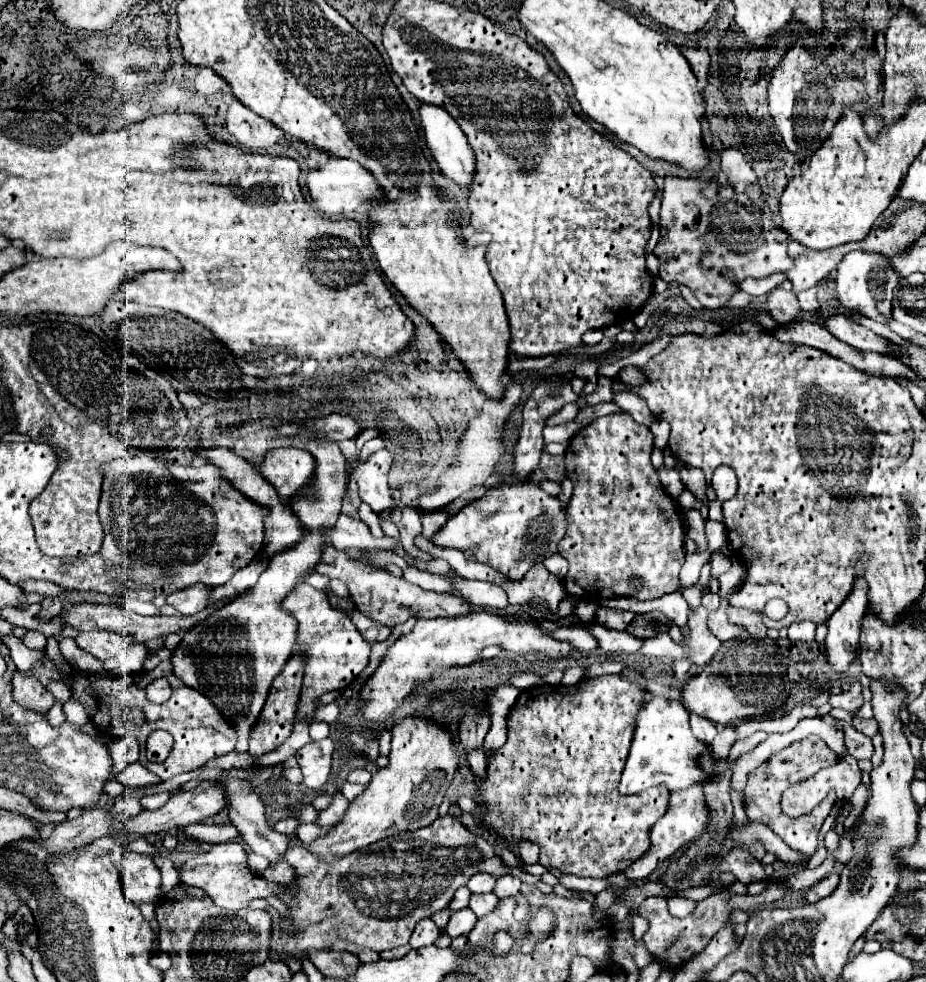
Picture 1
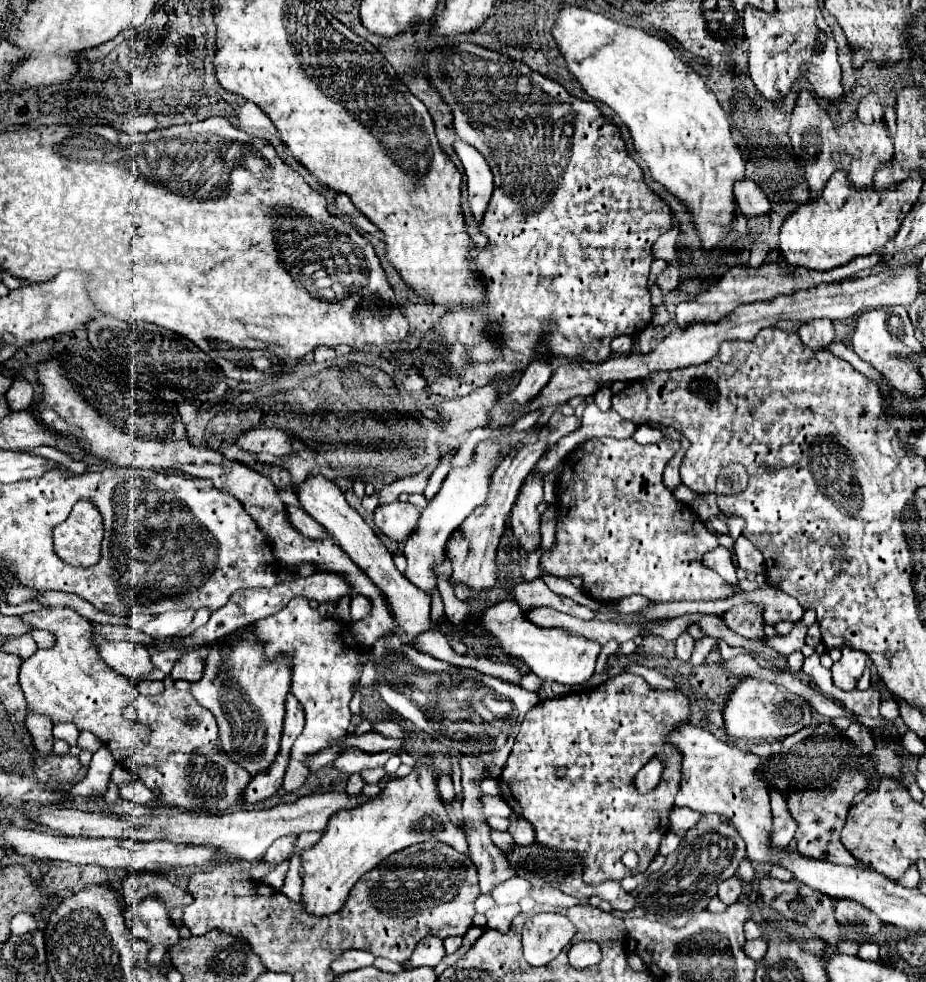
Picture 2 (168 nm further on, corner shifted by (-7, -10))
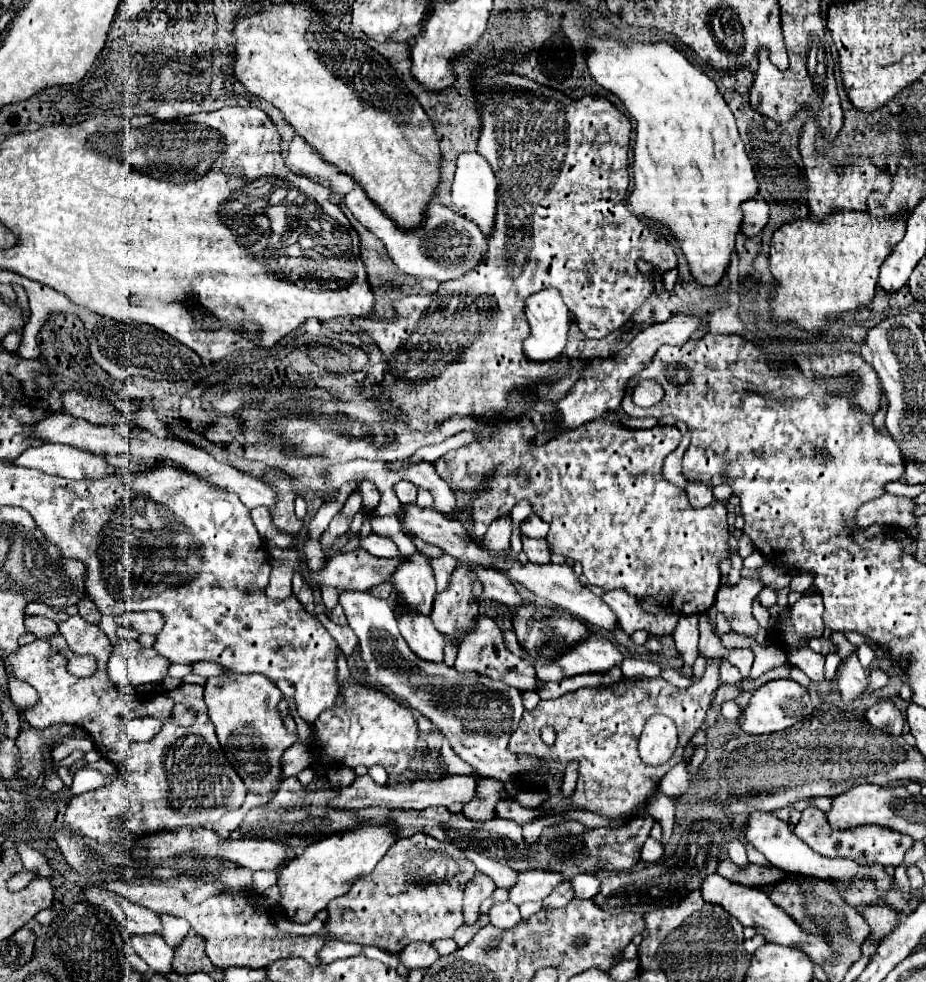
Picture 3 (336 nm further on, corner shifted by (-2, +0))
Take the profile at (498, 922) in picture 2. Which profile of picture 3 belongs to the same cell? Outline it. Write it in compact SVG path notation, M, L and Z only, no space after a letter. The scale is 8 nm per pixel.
M503 901L503 903L495 903L489 909L489 919L491 919L491 925L499 929L509 929L521 921L521 915L517 905L513 905L511 901Z

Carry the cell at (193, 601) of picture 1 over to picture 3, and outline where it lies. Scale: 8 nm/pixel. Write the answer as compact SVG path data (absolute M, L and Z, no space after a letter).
M129 611L129 613L123 613L117 617L117 623L119 625L125 625L125 627L133 627L135 631L139 633L151 633L151 635L157 635L163 625L165 625L165 619L159 611Z

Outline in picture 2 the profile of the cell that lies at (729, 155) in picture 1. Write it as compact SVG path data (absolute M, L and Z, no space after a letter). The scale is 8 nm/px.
M750 179L736 183L736 201L744 217L758 217L770 211L770 201L764 191Z

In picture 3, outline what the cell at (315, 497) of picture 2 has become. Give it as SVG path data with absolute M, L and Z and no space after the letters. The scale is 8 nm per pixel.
M405 607L395 609L399 631L413 653L427 661L443 661L443 635L435 629L429 615L409 613Z

